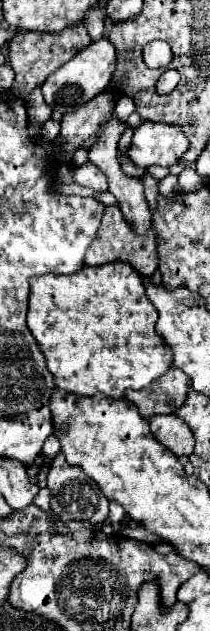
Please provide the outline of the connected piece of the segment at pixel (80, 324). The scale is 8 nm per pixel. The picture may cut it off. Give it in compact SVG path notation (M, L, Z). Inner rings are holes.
M109 262L109 264L103 264L103 266L85 266L83 270L79 270L75 274L43 274L43 276L35 276L31 280L27 326L29 326L31 334L35 336L35 340L39 342L39 348L41 348L45 360L47 360L47 368L55 376L55 386L59 390L65 390L65 392L71 392L71 394L81 394L81 396L105 394L105 396L111 396L111 398L121 398L125 394L125 390L129 390L129 388L131 390L147 388L153 380L161 378L173 364L173 352L169 352L169 348L165 348L165 340L161 340L161 336L157 336L155 322L157 322L157 310L153 308L151 300L145 294L141 276L139 276L139 272L135 272L133 266L129 266L125 262Z

